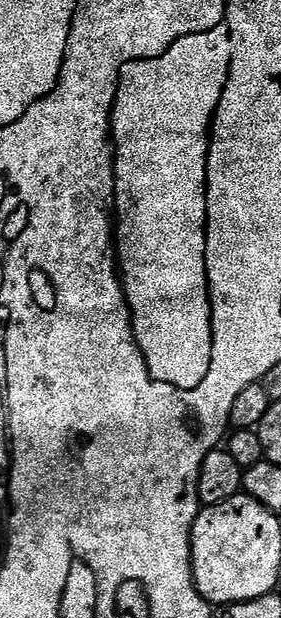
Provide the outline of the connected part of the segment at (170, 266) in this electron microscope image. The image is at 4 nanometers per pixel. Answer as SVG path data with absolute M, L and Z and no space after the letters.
M220 21L220 25L212 25L212 29L204 29L204 33L184 33L184 37L176 37L168 49L152 53L152 61L144 61L144 65L124 65L124 69L116 73L116 89L112 89L112 105L108 105L108 161L112 161L112 189L108 189L108 198L104 200L104 266L112 269L112 277L116 277L116 293L120 293L120 301L124 301L124 313L128 313L128 333L132 333L132 345L136 345L136 353L144 357L148 381L156 381L156 385L168 385L168 389L176 389L176 393L196 393L196 389L200 389L200 385L212 377L212 364L216 357L216 301L212 269L208 269L208 241L212 241L212 148L216 142L216 117L220 117L220 104L224 102L224 93L228 93L228 85L232 85L232 65L236 65L232 29L228 29L228 21Z

